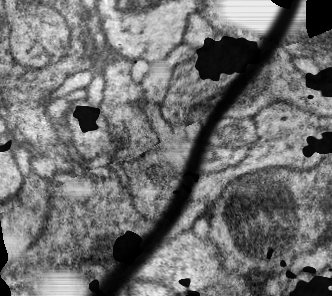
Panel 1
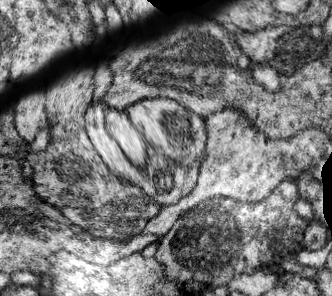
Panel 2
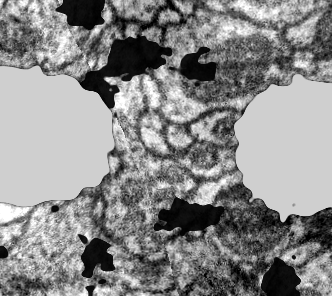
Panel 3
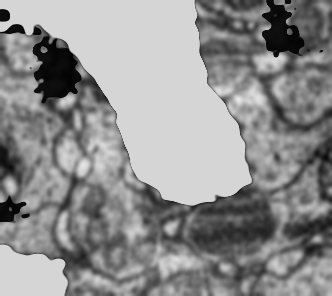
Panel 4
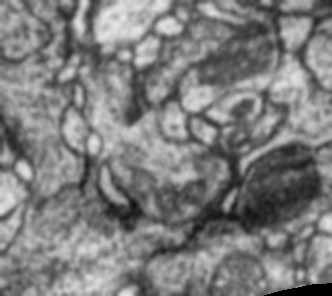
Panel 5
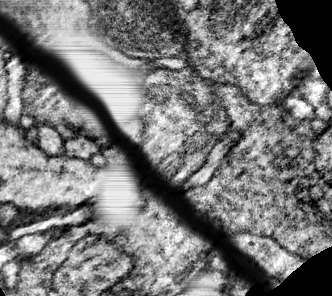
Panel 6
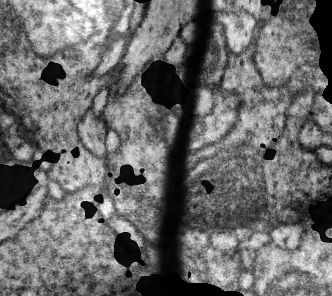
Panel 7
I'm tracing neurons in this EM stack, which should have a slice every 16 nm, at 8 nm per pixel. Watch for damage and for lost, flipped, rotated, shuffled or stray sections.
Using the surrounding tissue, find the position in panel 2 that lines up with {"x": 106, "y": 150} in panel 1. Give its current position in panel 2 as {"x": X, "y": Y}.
{"x": 43, "y": 129}

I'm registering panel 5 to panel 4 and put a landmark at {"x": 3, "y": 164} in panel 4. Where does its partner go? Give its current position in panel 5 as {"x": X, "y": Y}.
{"x": 14, "y": 148}

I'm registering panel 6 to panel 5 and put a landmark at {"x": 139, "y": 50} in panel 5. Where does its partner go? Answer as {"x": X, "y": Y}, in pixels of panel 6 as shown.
{"x": 87, "y": 155}

